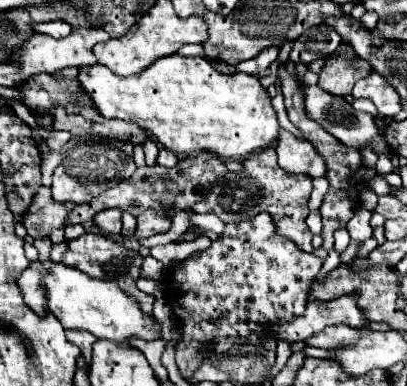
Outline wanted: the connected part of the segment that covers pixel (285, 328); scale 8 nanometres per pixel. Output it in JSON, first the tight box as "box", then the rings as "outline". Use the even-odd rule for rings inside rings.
{"box":[271,294,369,342],"outline":[[[351,294],[339,296],[335,300],[327,300],[327,302],[309,300],[307,310],[301,318],[275,324],[271,326],[271,330],[275,332],[277,338],[299,342],[299,340],[311,338],[313,334],[321,332],[327,326],[341,324],[341,322],[355,328],[369,324],[369,320],[365,318],[365,312],[357,304],[357,298],[351,298]]]}

